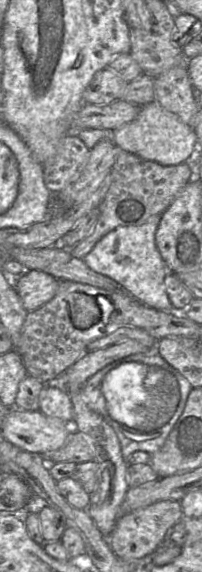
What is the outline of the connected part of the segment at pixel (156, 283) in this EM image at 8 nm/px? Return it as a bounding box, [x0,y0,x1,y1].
[83,215,176,312]

